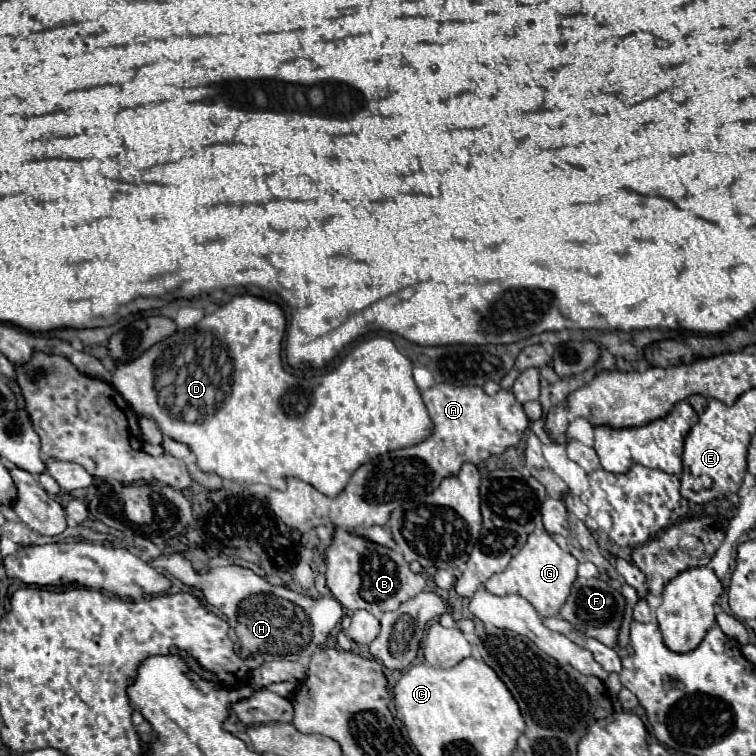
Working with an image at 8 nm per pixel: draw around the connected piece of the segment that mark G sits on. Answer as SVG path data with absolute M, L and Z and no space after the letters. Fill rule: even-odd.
M531 533L523 549L509 561L507 569L501 573L495 573L489 581L485 581L487 591L495 595L507 595L515 593L525 597L543 617L557 615L563 607L563 601L567 601L571 585L577 579L577 559L563 551L549 533Z

